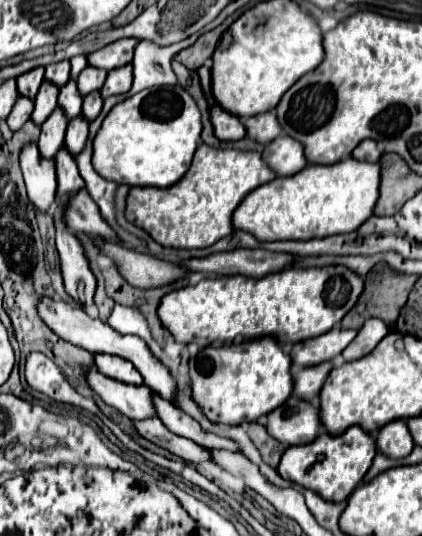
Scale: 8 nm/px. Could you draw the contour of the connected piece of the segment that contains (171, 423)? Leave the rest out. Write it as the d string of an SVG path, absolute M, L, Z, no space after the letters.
M153 398L153 402L157 402L157 412L159 412L159 420L165 422L165 426L177 434L177 436L183 436L183 438L189 438L193 440L195 444L199 446L205 446L209 450L229 450L229 452L241 452L239 450L239 444L229 440L229 438L223 438L223 436L217 436L217 434L211 434L211 432L205 432L199 422L195 422L193 418L189 418L183 410L175 408L171 402L165 402L163 398Z

